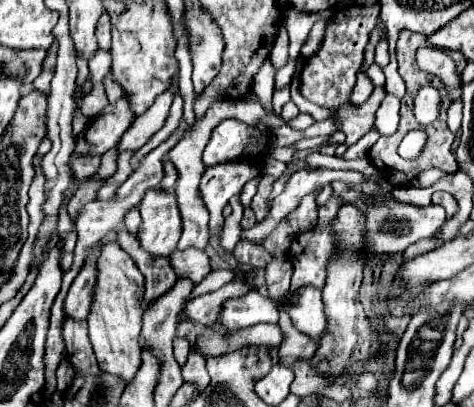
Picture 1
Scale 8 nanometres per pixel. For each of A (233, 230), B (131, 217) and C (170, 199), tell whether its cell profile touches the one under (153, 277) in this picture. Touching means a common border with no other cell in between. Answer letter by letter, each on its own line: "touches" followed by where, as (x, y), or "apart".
A: apart
B: touches (129, 233)
C: touches (149, 252)

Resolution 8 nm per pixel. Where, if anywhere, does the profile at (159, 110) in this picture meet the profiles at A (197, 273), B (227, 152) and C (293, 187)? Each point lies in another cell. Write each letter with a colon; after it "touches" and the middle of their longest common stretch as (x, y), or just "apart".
A: apart
B: apart
C: apart

